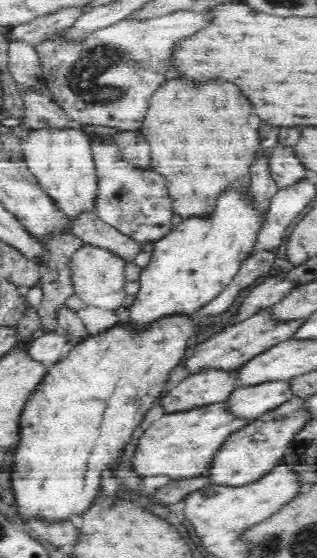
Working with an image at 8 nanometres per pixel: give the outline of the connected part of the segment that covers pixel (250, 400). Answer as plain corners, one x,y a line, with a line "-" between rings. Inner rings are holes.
287,379
242,386
229,399
237,415
257,418
277,408
293,395
291,379

